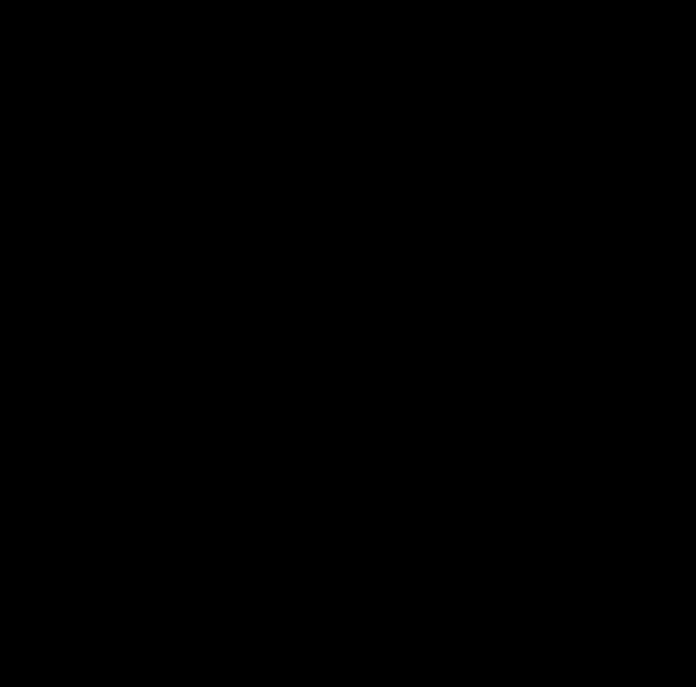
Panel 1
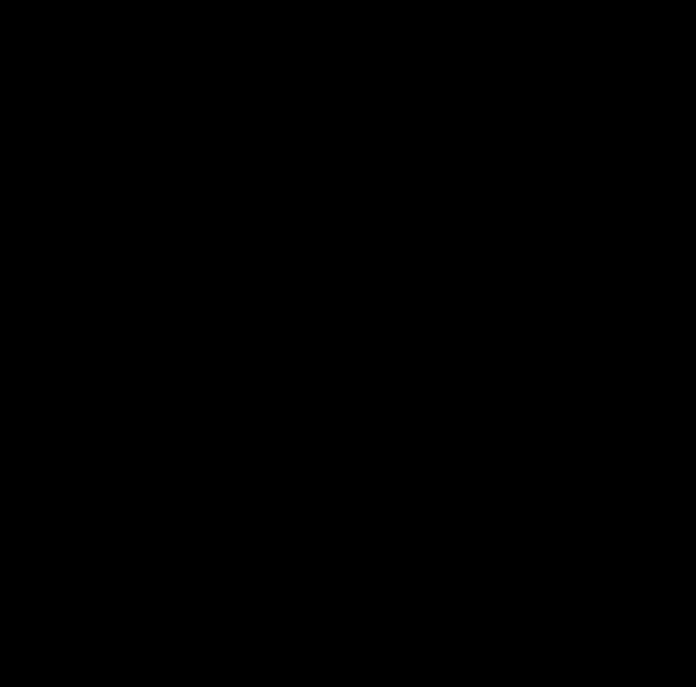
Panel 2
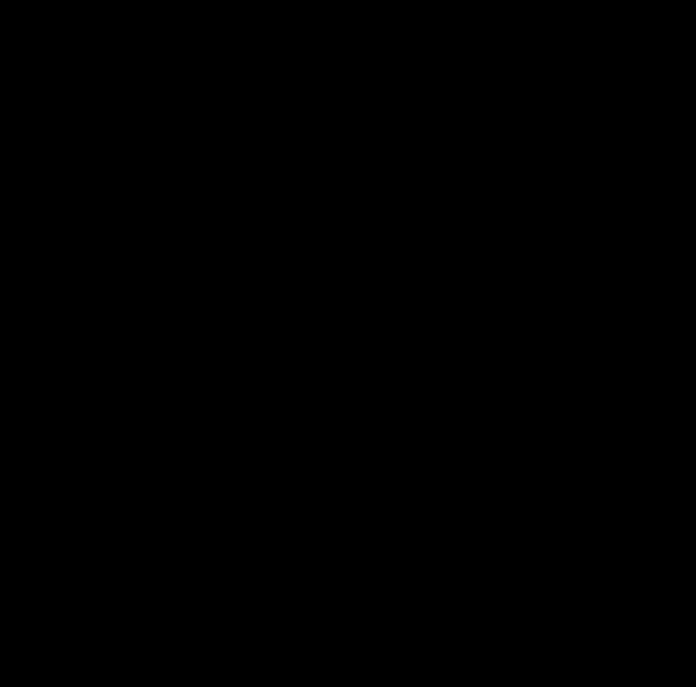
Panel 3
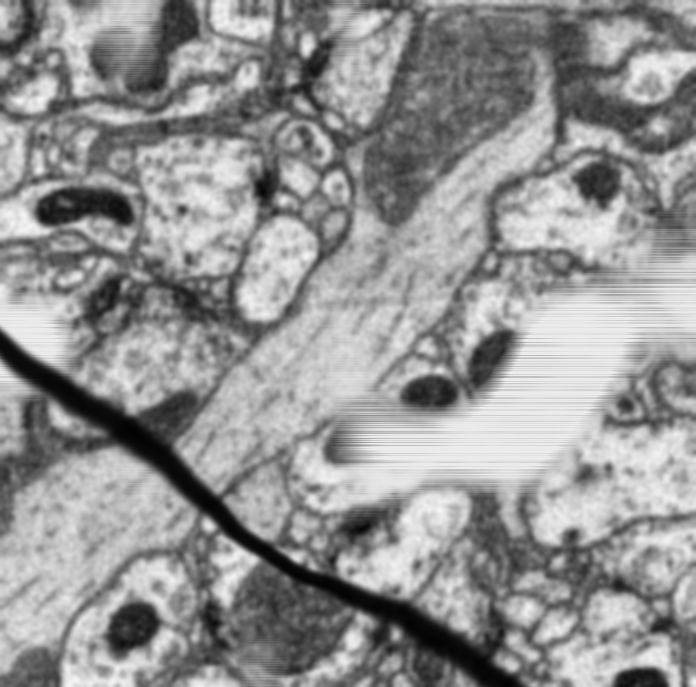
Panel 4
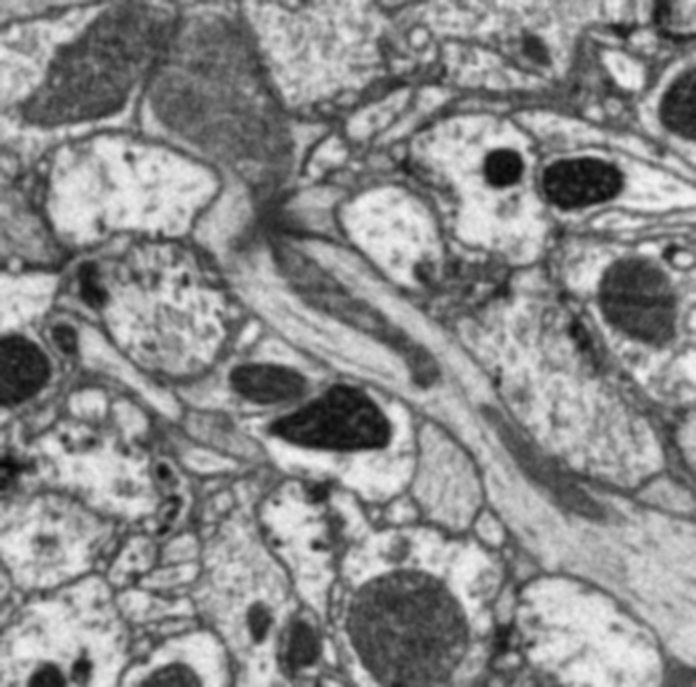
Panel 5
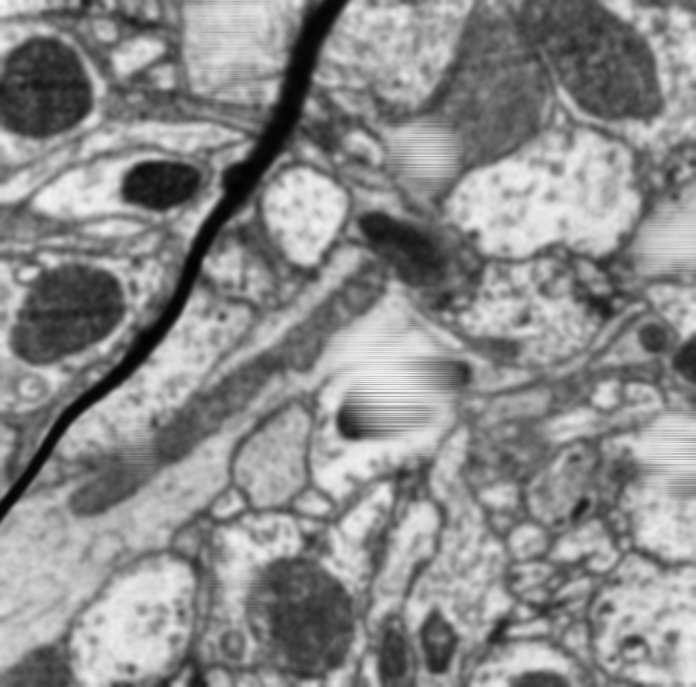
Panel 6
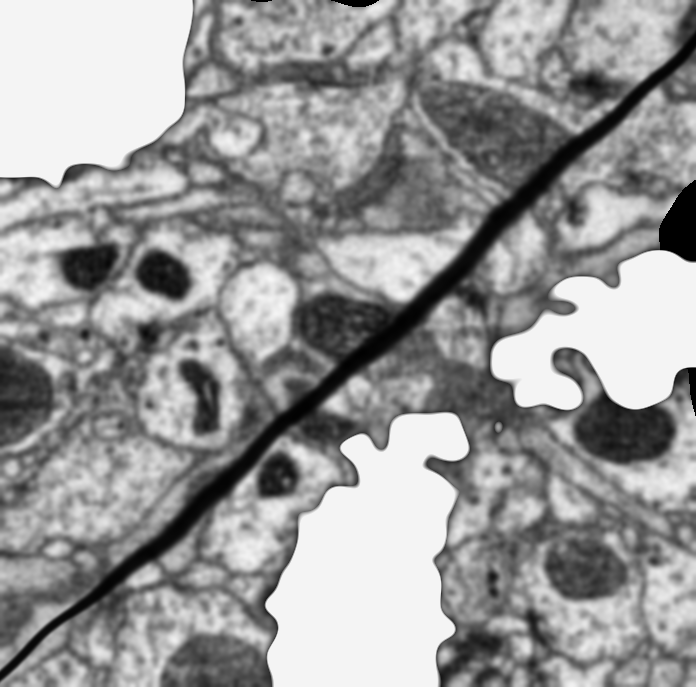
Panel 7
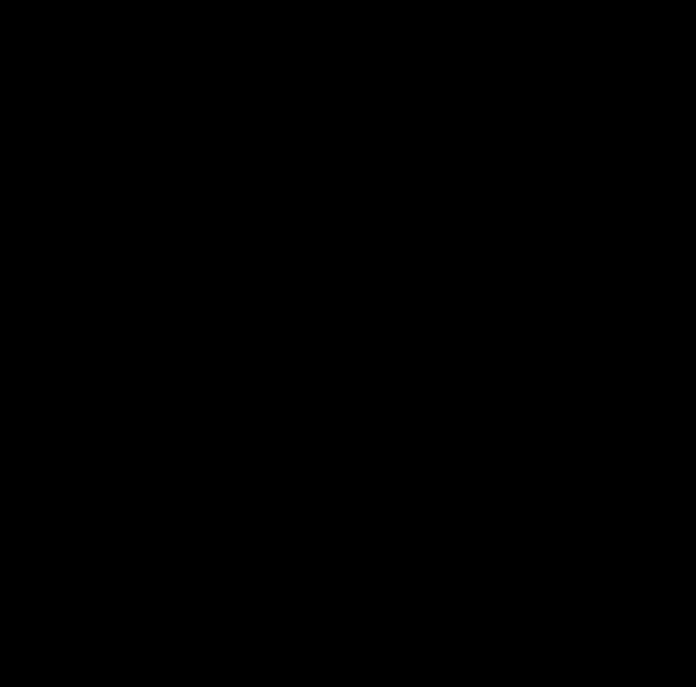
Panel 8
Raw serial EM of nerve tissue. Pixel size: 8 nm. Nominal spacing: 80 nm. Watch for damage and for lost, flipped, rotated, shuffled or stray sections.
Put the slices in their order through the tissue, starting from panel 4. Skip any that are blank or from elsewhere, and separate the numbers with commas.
4, 5, 6, 7

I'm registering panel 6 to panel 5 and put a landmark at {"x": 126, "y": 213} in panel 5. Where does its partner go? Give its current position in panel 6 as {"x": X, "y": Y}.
{"x": 557, "y": 230}

